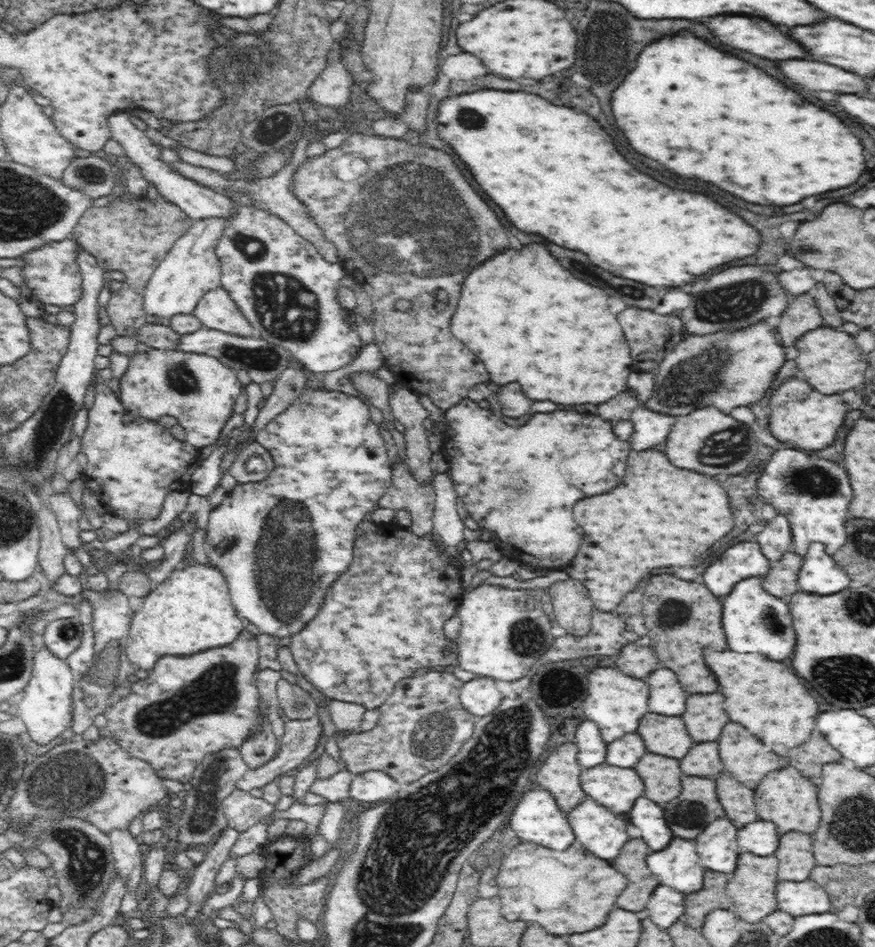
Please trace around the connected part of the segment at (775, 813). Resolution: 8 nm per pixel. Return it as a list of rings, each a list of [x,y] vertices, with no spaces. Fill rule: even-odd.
[[[782,768],[770,772],[754,792],[755,809],[759,820],[773,822],[780,835],[802,832],[812,835],[818,830],[822,811],[818,800],[819,788],[797,768]]]

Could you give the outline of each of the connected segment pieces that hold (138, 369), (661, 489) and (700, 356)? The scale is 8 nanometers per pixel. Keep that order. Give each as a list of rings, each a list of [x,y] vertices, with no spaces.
[[[152,348],[149,352],[136,352],[129,357],[128,367],[120,378],[120,397],[132,416],[144,416],[156,421],[162,416],[174,416],[185,430],[185,441],[197,449],[216,443],[222,428],[235,412],[235,402],[239,398],[243,384],[236,377],[236,371],[207,354],[194,354],[183,350]]]
[[[658,447],[642,452],[631,450],[629,456],[628,472],[620,486],[604,496],[596,496],[596,500],[584,500],[584,504],[576,504],[576,522],[584,528],[584,542],[576,554],[578,562],[562,566],[570,577],[578,578],[588,589],[595,608],[605,613],[614,612],[622,598],[654,570],[688,570],[688,566],[696,564],[700,556],[708,556],[708,552],[712,552],[712,548],[716,548],[716,544],[720,544],[720,540],[724,540],[724,536],[734,528],[728,496],[712,476],[700,476],[698,472],[672,468],[665,452]]]
[[[764,320],[742,331],[704,336],[687,334],[661,361],[651,397],[644,407],[660,415],[684,416],[708,405],[730,415],[733,408],[756,404],[786,361],[774,334],[775,322]]]

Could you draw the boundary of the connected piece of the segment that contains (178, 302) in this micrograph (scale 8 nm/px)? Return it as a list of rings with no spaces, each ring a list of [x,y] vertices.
[[[221,219],[193,220],[192,226],[188,228],[186,234],[183,234],[172,246],[171,250],[164,257],[164,261],[156,268],[154,274],[150,277],[145,288],[143,300],[143,309],[148,316],[154,318],[164,318],[170,320],[174,314],[192,314],[203,298],[209,291],[221,287],[221,265],[215,253],[217,240],[220,240],[222,233]]]

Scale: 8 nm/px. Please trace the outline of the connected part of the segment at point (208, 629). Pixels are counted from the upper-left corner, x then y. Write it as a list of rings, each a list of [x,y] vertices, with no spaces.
[[[198,563],[188,565],[182,570],[173,570],[162,584],[153,586],[149,594],[144,597],[140,611],[132,614],[125,651],[132,664],[149,671],[160,656],[166,654],[184,656],[188,652],[202,652],[204,648],[223,647],[225,644],[233,643],[243,630],[242,621],[232,608],[223,572],[220,572],[215,565]]]

